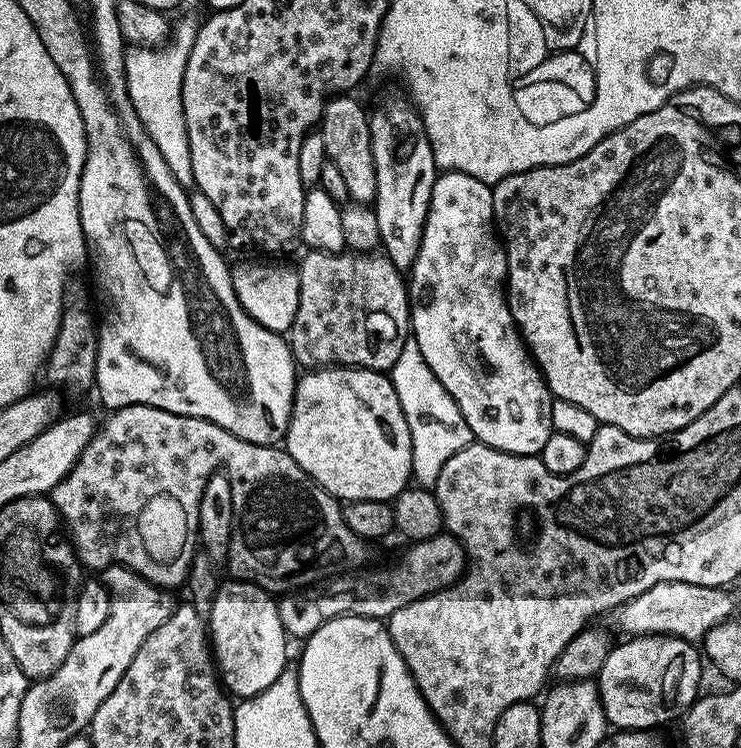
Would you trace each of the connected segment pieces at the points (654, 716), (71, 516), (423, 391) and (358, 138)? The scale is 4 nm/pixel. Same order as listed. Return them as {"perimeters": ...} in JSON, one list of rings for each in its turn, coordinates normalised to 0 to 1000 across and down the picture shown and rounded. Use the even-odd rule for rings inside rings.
{"perimeters":[[[[854,850],[841,857],[843,861],[833,860],[827,865],[825,874],[818,880],[807,905],[807,918],[810,922],[810,937],[815,945],[815,953],[822,969],[831,976],[885,976],[889,968],[896,968],[900,963],[922,959],[930,944],[946,929],[945,921],[945,882],[947,888],[947,872],[933,856],[922,856],[914,850]]],[[[182,540],[147,549],[144,555],[94,634],[67,659],[70,672],[93,709],[104,743],[117,761],[139,762],[162,754],[223,789],[244,785],[252,777],[255,757],[267,737],[265,710],[273,650],[298,627],[310,639],[310,655],[316,655],[316,714],[305,759],[318,769],[314,771],[320,777],[347,781],[363,794],[382,794],[476,763],[495,750],[491,747],[497,743],[498,729],[483,719],[464,695],[456,695],[456,733],[448,738],[448,751],[416,754],[416,743],[432,738],[437,711],[443,711],[437,682],[440,687],[445,684],[443,690],[453,690],[462,683],[462,674],[435,648],[420,642],[382,598],[332,591],[282,561],[229,553],[229,548],[213,548],[208,543]]],[[[551,453],[543,463],[543,473],[537,473],[537,484],[526,493],[526,507],[537,527],[537,537],[543,543],[543,553],[548,559],[548,570],[553,575],[553,596],[556,598],[556,642],[565,651],[587,654],[591,634],[596,634],[596,623],[618,607],[630,594],[638,592],[640,584],[629,559],[623,559],[623,548],[618,548],[618,537],[591,511],[591,505],[575,489],[570,473],[564,468],[564,457]]],[[[455,126],[437,139],[429,174],[440,190],[441,218],[456,222],[471,263],[482,273],[501,274],[507,266],[510,241],[505,233],[505,203],[499,195],[498,151],[475,126]]]]}

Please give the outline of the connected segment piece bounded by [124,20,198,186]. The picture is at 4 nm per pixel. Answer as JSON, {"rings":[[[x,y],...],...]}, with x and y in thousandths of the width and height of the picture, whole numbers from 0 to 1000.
{"rings":[[[236,28],[225,55],[224,66],[206,68],[204,64],[178,61],[167,72],[167,103],[170,120],[175,126],[175,136],[181,147],[189,151],[189,162],[194,171],[204,172],[205,155],[197,147],[208,139],[208,95],[211,95],[211,171],[205,176],[205,189],[213,195],[219,211],[224,211],[224,222],[235,233],[235,238],[250,249],[259,246],[259,223],[256,222],[256,195],[247,180],[240,179],[240,163],[247,162],[246,152],[246,104],[248,103],[248,83],[256,78],[256,67],[262,61],[266,28]]]}

